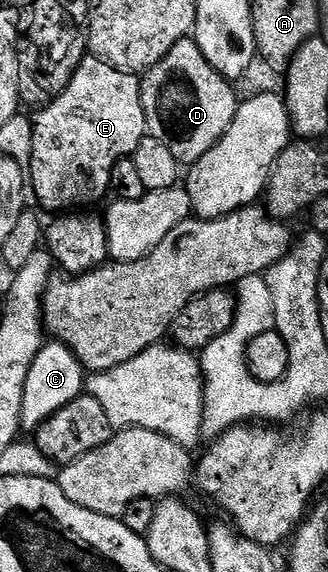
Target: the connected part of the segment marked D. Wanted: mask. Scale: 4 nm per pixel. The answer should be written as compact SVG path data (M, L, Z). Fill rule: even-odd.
M195 40L174 43L153 69L143 74L140 82L142 111L148 124L147 136L158 139L178 159L181 166L191 167L230 127L236 114L238 98L228 78L222 76L202 55Z

